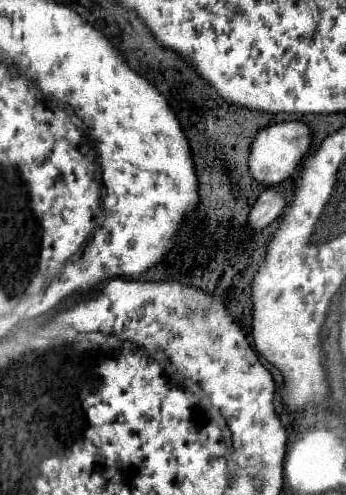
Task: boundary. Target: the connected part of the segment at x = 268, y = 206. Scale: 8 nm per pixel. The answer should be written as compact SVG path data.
M275 189L263 191L249 213L251 229L255 229L255 231L265 229L269 223L273 223L279 217L279 213L283 211L283 205L285 205L285 199L281 193L277 193Z

